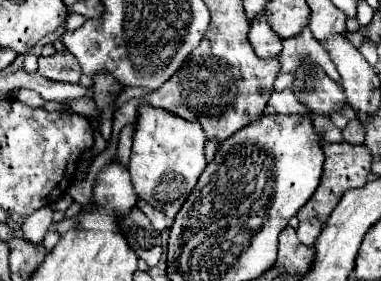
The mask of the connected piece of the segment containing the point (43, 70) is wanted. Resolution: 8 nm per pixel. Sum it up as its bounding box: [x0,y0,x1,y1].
[38,50,82,84]

